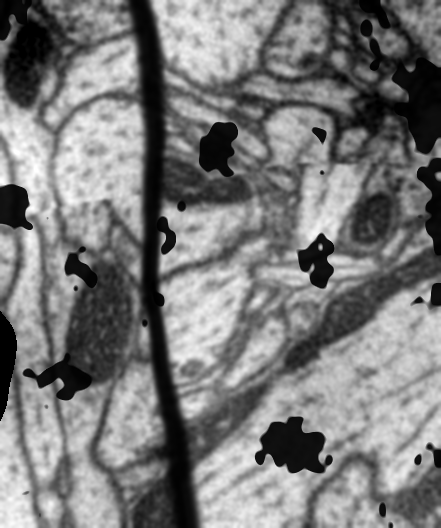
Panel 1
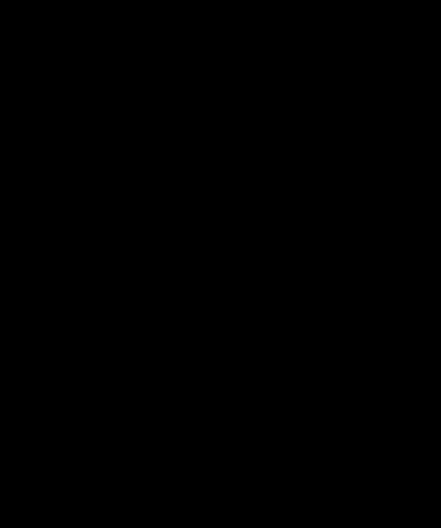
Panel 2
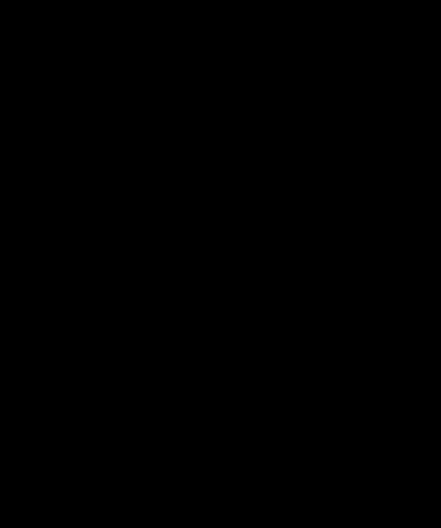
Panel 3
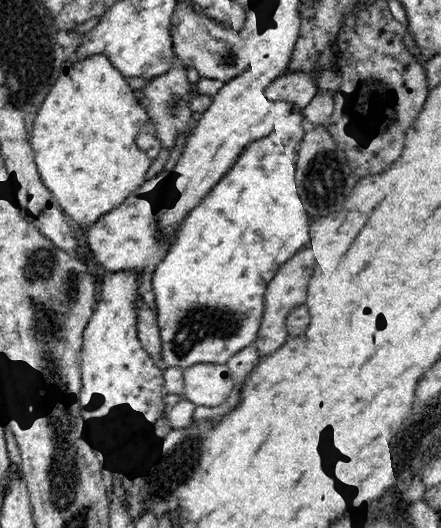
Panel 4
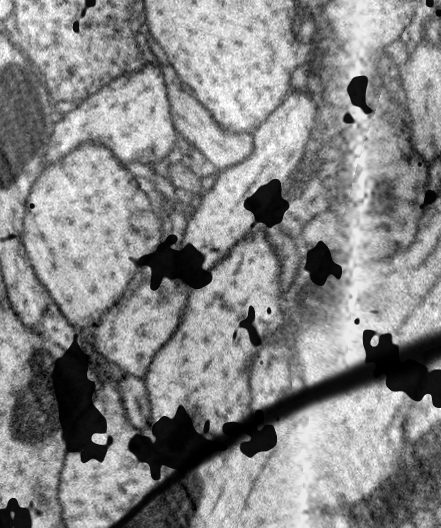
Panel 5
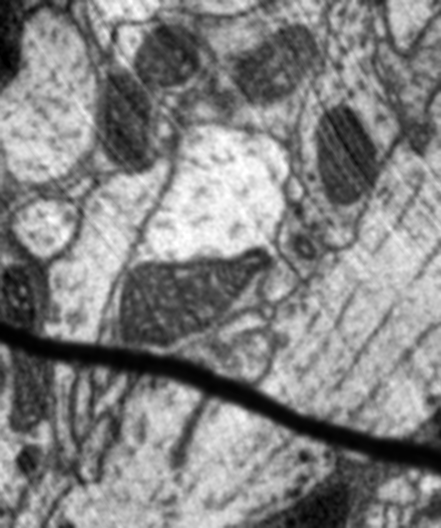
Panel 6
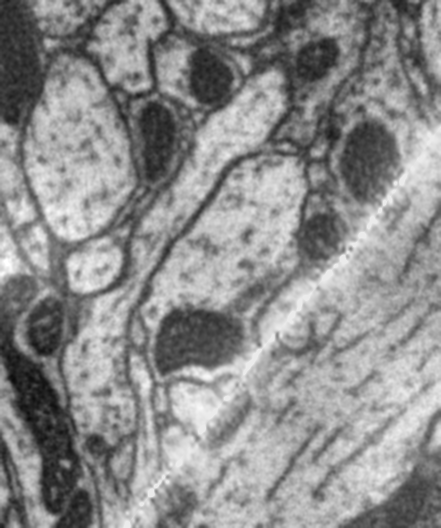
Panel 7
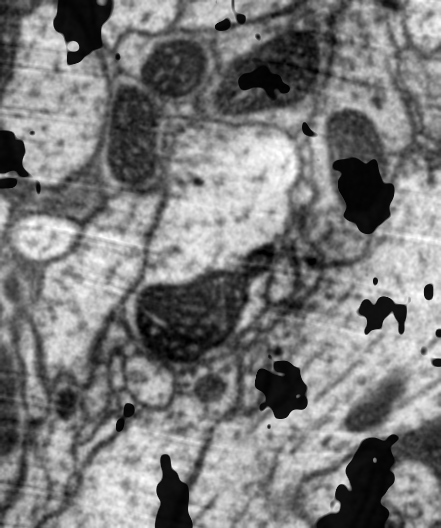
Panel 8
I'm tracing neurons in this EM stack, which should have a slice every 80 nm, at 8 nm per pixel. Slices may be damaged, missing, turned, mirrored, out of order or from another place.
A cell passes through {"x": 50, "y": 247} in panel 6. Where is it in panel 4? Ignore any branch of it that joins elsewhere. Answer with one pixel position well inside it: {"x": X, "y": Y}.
{"x": 127, "y": 239}

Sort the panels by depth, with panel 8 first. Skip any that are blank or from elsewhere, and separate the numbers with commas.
8, 6, 7, 4, 5, 1

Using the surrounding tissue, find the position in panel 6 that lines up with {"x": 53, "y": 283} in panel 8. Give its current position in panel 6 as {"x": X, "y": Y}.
{"x": 52, "y": 287}

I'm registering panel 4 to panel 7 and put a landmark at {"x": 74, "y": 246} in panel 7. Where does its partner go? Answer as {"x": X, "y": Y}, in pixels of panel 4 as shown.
{"x": 88, "y": 216}

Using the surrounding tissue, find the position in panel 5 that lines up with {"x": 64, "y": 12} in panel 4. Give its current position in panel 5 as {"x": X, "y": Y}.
{"x": 61, "y": 83}

